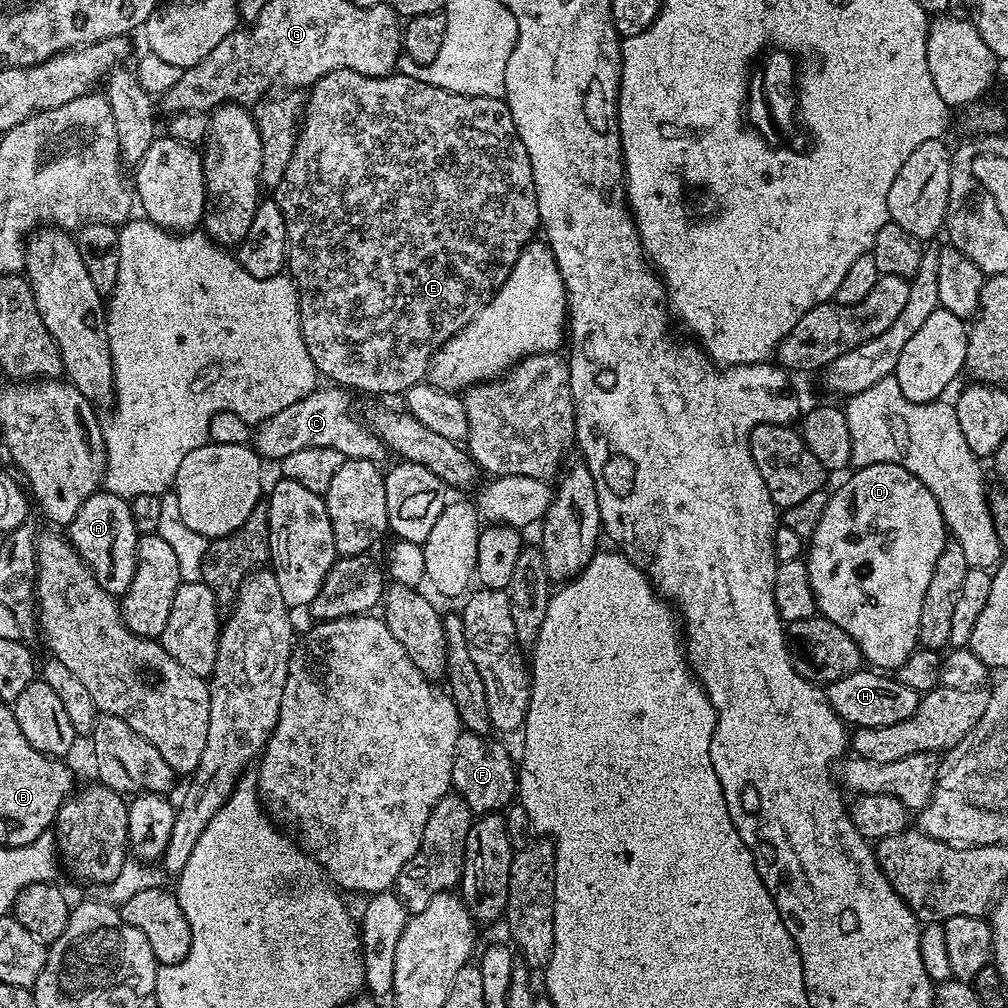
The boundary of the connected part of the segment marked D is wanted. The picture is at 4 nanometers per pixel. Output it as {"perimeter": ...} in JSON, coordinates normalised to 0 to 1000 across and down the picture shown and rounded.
{"perimeter":[[[868,460],[858,464],[849,464],[846,469],[846,472],[829,489],[826,487],[822,491],[819,506],[815,506],[815,518],[812,518],[812,526],[808,526],[808,530],[801,537],[800,559],[804,569],[804,581],[808,585],[813,610],[827,617],[827,621],[835,621],[835,625],[839,625],[839,629],[843,629],[843,633],[851,637],[853,648],[857,650],[858,656],[866,664],[888,665],[895,661],[895,657],[899,657],[899,653],[903,653],[903,649],[909,646],[913,638],[911,613],[915,609],[915,593],[919,593],[919,581],[923,581],[923,569],[927,569],[931,550],[935,550],[938,539],[937,511],[927,490],[923,490],[923,486],[919,486],[919,482],[915,482],[915,478],[911,478],[911,474],[895,462]]]}

